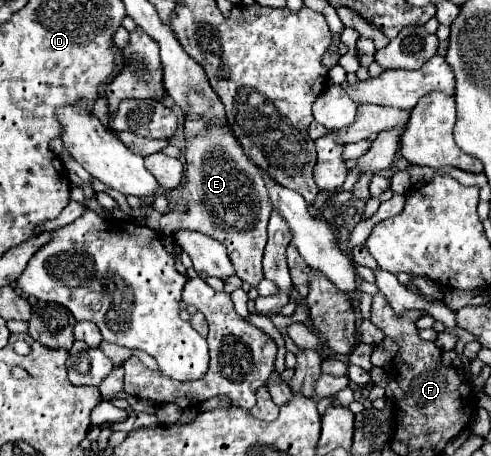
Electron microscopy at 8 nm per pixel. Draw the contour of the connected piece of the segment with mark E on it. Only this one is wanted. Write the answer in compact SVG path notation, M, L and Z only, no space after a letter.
M217 118L209 120L209 126L201 134L187 136L185 140L187 168L181 200L187 206L171 208L157 216L151 214L147 216L147 226L163 236L171 236L177 230L197 230L219 240L227 248L235 274L249 286L257 286L263 280L261 260L267 244L267 222L273 210L261 170L247 158L229 124Z

